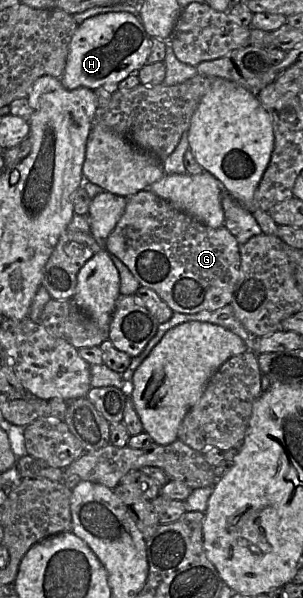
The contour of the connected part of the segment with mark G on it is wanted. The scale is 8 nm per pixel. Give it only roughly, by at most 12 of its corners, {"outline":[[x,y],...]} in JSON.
{"outline":[[149,189],[104,249],[174,312],[230,304],[240,244]]}

